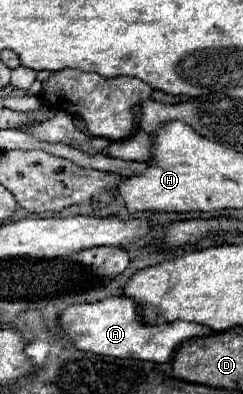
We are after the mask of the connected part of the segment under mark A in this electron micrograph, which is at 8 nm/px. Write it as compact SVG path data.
M109 297L97 303L79 303L71 305L61 315L61 327L65 331L65 337L69 337L75 343L75 349L91 351L97 355L109 355L109 357L131 357L141 361L153 361L153 363L165 363L171 361L177 347L185 341L213 335L215 331L189 321L173 321L163 325L149 325L141 319L141 307L129 297Z

